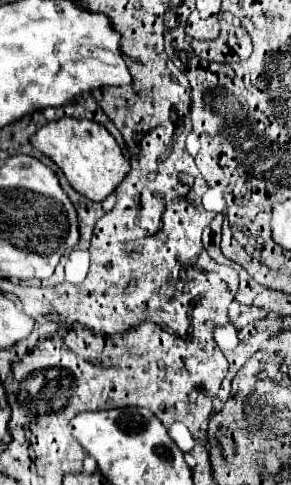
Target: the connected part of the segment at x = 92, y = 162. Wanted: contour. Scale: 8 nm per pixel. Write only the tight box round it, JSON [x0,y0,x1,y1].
[30,117,130,201]

